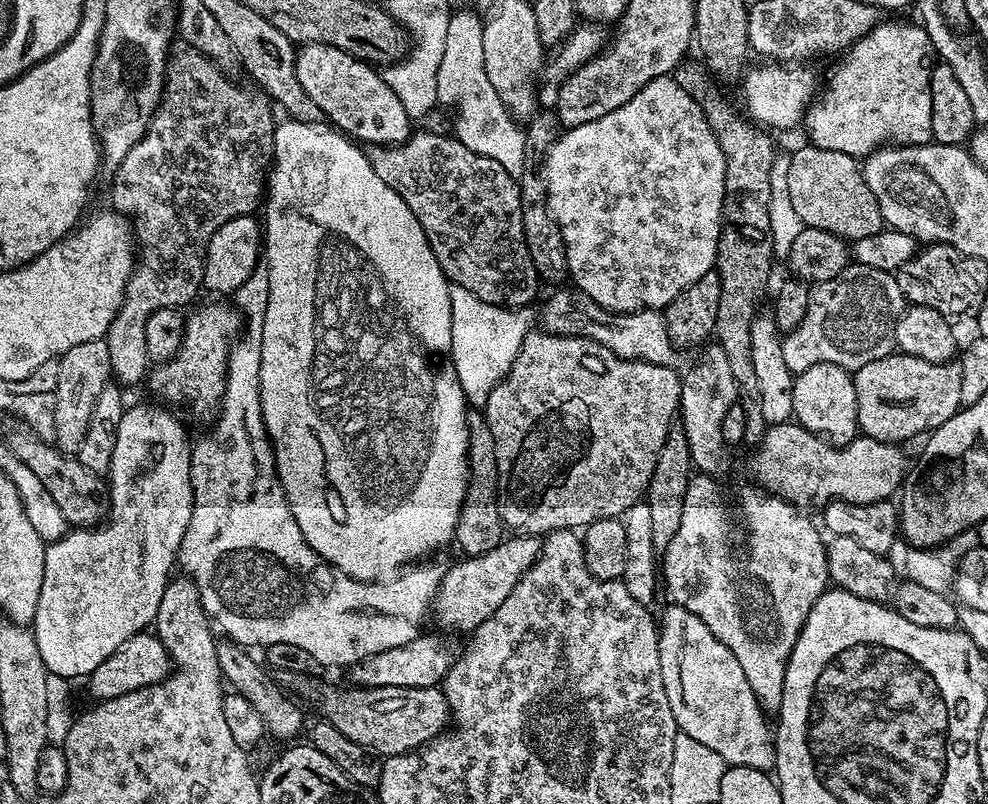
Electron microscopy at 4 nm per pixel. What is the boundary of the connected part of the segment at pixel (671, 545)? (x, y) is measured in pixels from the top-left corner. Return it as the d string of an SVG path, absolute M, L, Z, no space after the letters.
M703 474L689 479L682 504L682 522L678 522L678 531L662 552L662 584L672 595L671 603L690 610L690 614L702 618L702 622L710 626L710 634L714 634L714 638L718 638L718 642L722 642L722 646L738 658L738 666L742 666L742 674L746 674L746 682L750 682L750 690L754 690L760 707L765 713L776 714L782 706L790 654L802 634L802 626L814 602L818 602L830 584L826 540L820 537L821 529L816 529L796 505L773 492L765 492L763 488L749 484L740 492L740 512L748 527L748 553L739 564L732 557L730 516L721 503L722 490L716 484L713 477Z

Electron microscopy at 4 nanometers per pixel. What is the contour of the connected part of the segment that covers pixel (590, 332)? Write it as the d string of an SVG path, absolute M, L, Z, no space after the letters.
M560 286L553 292L556 293L538 308L538 324L543 331L555 336L585 336L602 346L606 346L606 350L610 350L613 356L618 358L645 360L651 364L661 364L667 368L671 368L677 363L675 360L678 348L668 332L663 311L655 308L643 308L637 312L611 312L598 306L598 302L594 302L594 298L590 298L590 294L580 291L575 286Z

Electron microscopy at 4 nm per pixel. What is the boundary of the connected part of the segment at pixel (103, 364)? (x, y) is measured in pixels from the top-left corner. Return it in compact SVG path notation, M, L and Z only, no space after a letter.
M107 339L91 340L66 350L59 357L60 369L56 375L56 401L54 402L54 430L57 448L65 454L75 454L86 438L86 426L90 426L90 414L94 412L94 402L98 394L113 379L110 366L110 350Z

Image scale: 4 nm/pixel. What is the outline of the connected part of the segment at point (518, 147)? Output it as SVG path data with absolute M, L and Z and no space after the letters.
M455 11L446 28L445 49L438 66L438 102L458 109L454 134L460 144L478 154L485 154L505 166L511 176L519 177L525 162L523 127L506 110L498 92L486 75L483 57L484 23L472 12Z

